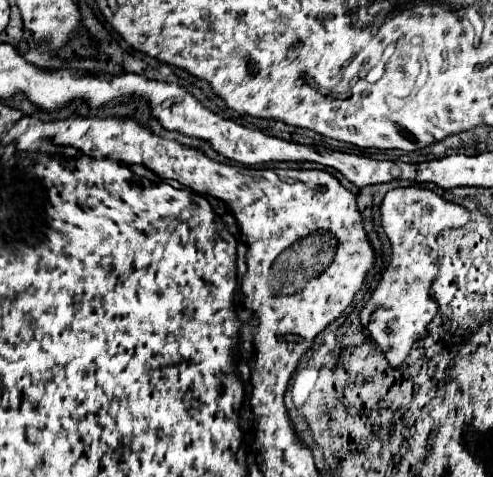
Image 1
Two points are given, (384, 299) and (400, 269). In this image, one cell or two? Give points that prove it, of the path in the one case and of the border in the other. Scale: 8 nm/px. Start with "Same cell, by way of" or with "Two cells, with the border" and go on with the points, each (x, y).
Same cell, by way of (396, 291)

